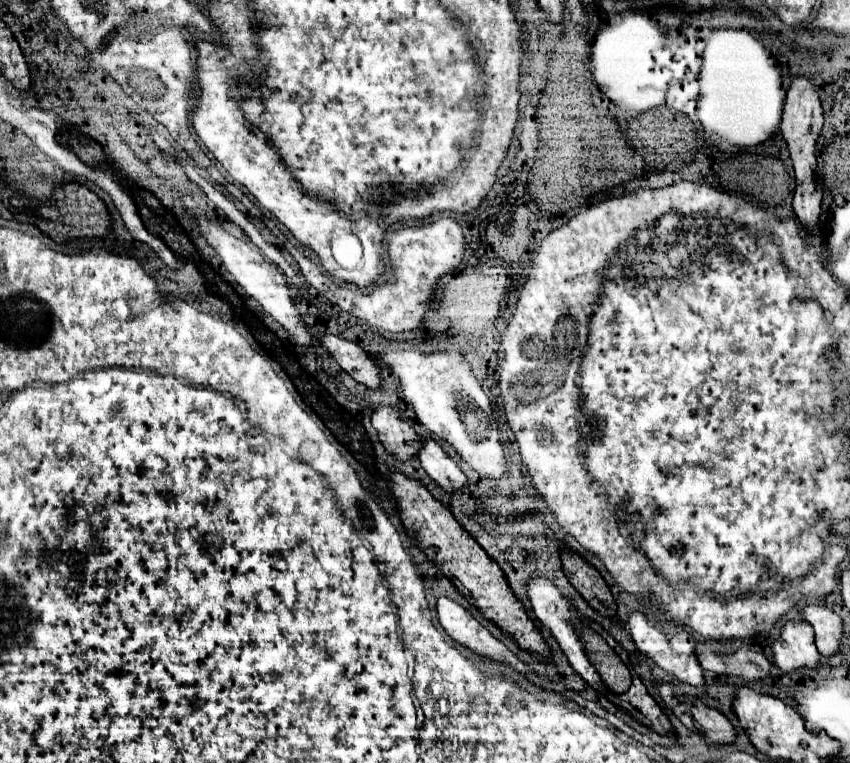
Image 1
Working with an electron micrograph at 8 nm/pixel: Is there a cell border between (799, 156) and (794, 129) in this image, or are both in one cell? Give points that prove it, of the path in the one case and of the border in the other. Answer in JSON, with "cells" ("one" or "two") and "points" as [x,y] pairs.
{"cells":"one","points":[[797,156]]}

